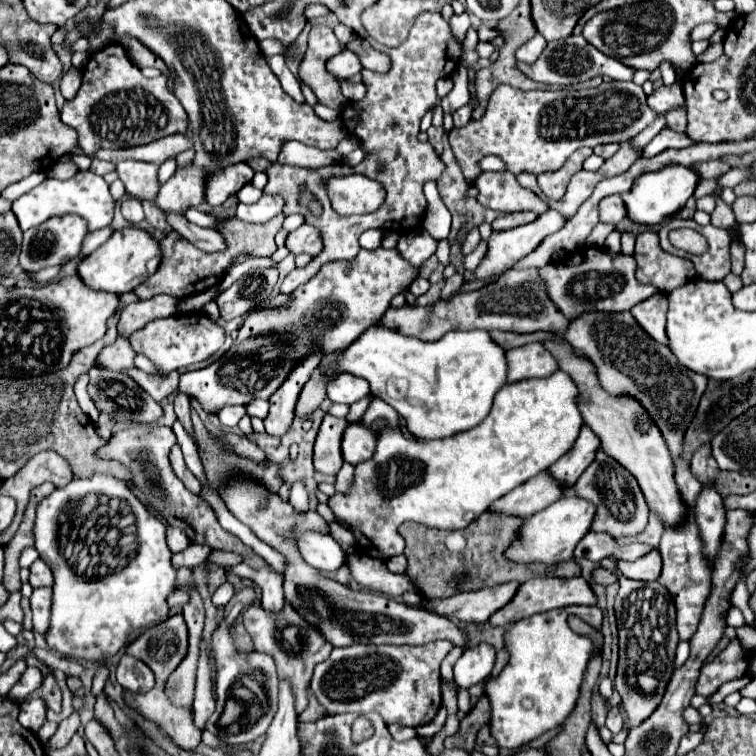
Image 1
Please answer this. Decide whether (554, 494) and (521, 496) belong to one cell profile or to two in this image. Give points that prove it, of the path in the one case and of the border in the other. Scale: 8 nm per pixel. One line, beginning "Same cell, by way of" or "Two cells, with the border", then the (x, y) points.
Same cell, by way of (537, 497)

